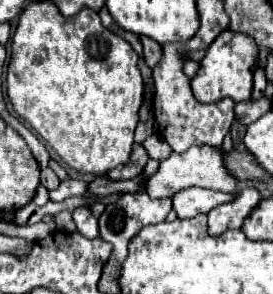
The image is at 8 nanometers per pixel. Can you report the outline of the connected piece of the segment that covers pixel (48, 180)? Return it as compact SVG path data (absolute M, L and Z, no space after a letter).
M43 168L43 170L41 170L41 184L43 184L47 190L57 188L59 182L61 182L61 180L57 178L57 174L55 174L51 168Z

